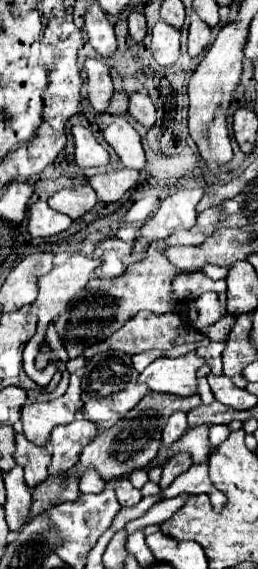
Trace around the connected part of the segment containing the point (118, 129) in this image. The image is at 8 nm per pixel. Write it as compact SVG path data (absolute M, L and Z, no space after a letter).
M117 115L113 119L113 123L103 131L103 137L113 147L113 151L119 155L125 167L131 167L137 171L143 169L145 151L141 145L141 137L123 115Z

